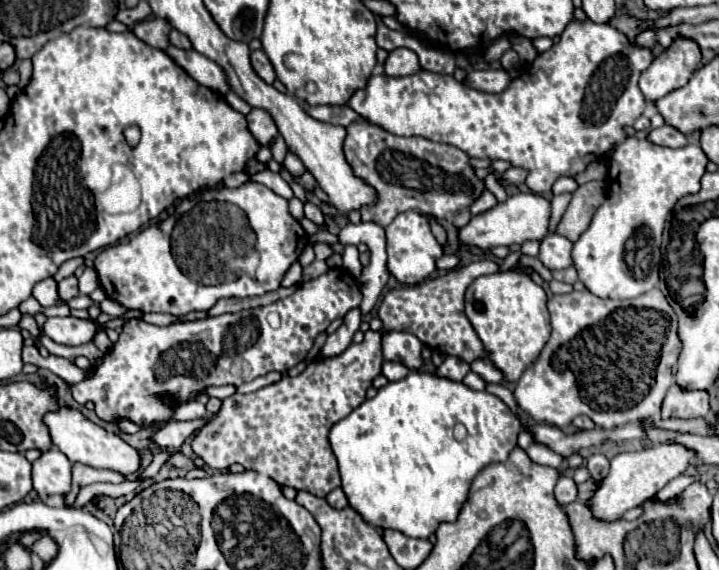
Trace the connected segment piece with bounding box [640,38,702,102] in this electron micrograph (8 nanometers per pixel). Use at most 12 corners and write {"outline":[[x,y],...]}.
{"outline":[[674,38],[640,76],[654,102],[684,86],[702,60],[692,38]]}

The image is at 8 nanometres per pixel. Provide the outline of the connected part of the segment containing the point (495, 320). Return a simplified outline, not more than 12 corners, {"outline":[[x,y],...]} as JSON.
{"outline":[[514,270],[480,276],[466,316],[516,382],[550,338],[546,292]]}

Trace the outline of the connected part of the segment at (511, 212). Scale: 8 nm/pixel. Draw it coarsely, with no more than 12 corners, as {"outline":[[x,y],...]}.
{"outline":[[516,194],[458,230],[464,244],[522,244],[548,236],[552,208]]}

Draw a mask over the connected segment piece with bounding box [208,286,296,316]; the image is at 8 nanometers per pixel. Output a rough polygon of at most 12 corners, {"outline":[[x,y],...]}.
{"outline":[[280,288],[258,298],[218,300],[208,316],[272,304],[296,288]]}

